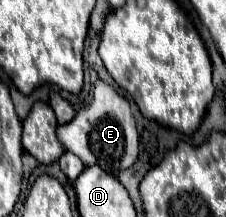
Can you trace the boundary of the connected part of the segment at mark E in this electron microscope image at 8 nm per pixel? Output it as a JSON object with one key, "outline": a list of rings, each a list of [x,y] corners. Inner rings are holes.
{"outline":[[[103,81],[95,83],[95,97],[91,105],[83,107],[69,125],[57,127],[57,137],[65,151],[81,157],[85,165],[99,165],[113,175],[121,169],[131,167],[139,155],[139,133],[131,115],[129,101]]]}

